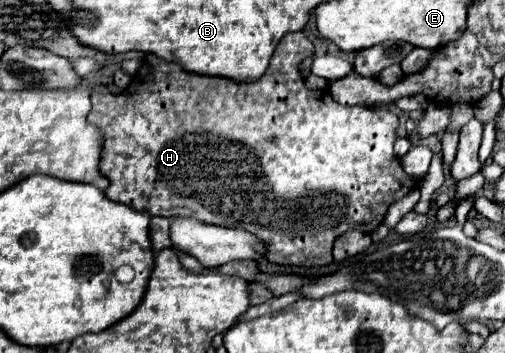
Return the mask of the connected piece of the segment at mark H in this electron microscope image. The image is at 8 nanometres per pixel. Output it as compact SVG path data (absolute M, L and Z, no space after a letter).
M299 32L287 34L275 48L271 64L267 72L257 82L249 84L237 84L227 78L207 78L185 72L175 62L165 62L157 58L155 54L147 54L141 60L141 68L133 76L133 82L121 92L111 94L105 86L95 86L91 90L91 112L87 116L87 122L97 126L103 132L103 146L101 146L101 160L99 170L109 180L109 188L105 190L105 196L113 202L127 204L135 210L147 210L155 216L175 218L175 216L191 216L203 224L213 226L225 226L225 228L241 228L247 230L263 240L267 240L267 258L275 264L283 266L329 266L333 262L331 250L333 242L343 236L349 230L361 230L365 234L371 234L377 230L377 226L383 222L389 206L397 200L401 200L407 192L417 188L417 180L407 176L401 168L399 158L393 152L395 142L395 130L399 126L397 114L391 110L379 108L371 110L367 106L341 106L337 104L327 90L309 90L301 78L299 65L301 60L313 57L314 46L312 42Z

